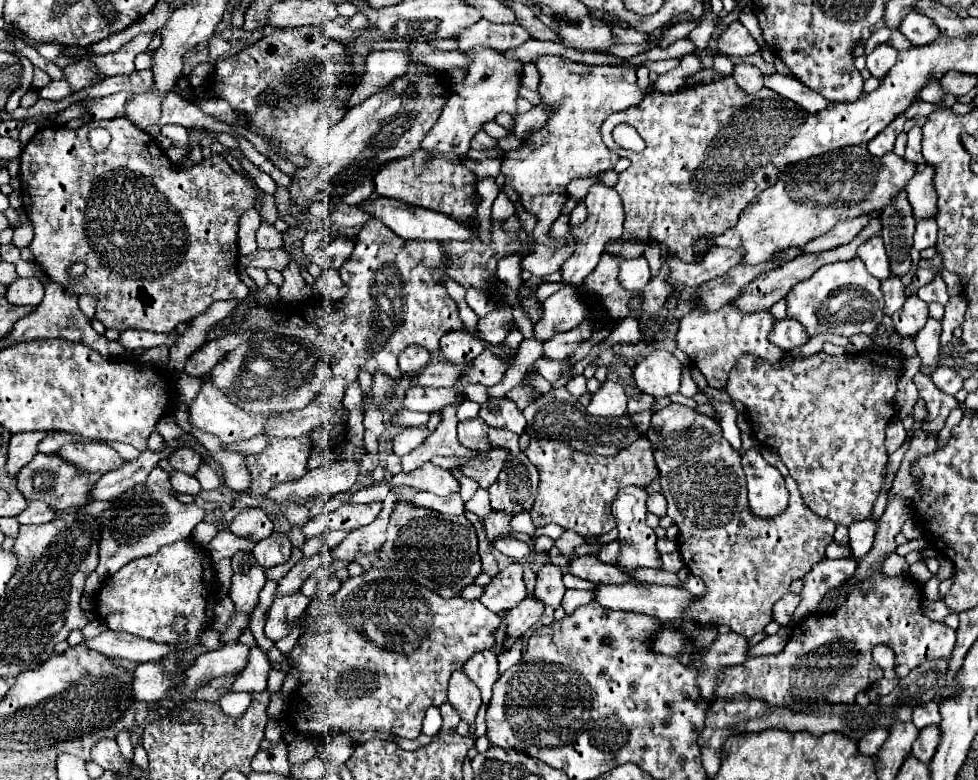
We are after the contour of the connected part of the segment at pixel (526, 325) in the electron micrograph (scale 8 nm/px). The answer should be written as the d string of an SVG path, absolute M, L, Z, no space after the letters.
M516 306L512 308L514 310L514 320L516 320L516 328L522 332L524 338L532 338L532 322L524 316L524 312Z

